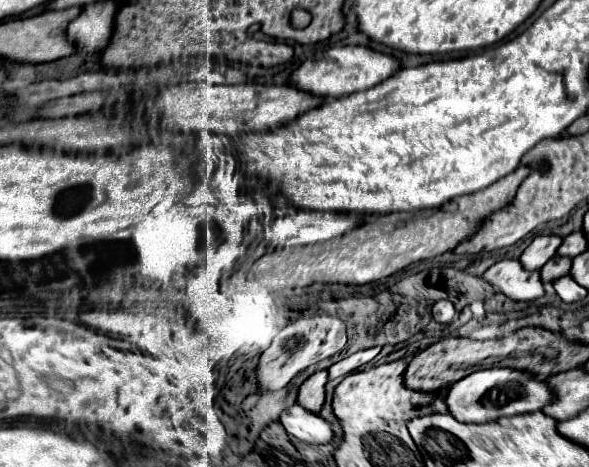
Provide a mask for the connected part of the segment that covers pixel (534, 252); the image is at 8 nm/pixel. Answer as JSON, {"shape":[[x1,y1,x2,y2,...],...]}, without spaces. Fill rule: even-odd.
{"shape":[[539,235,539,237,535,237,531,241,531,245,519,257,523,269,527,269,527,271,541,269,555,255,559,243,561,243,561,237,557,237,557,235]]}

